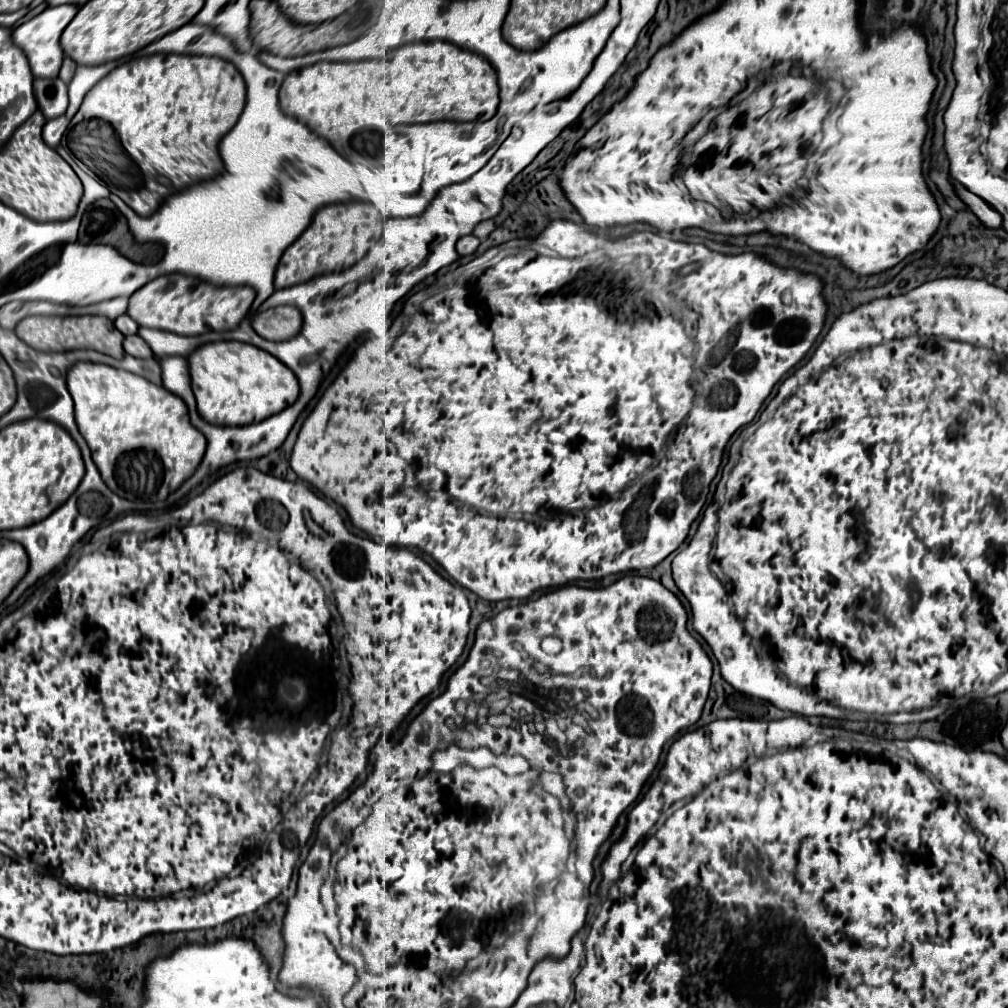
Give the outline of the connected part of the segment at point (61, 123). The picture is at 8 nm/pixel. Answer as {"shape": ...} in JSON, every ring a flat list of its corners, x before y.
{"shape":[[59,116,55,120,47,120,47,124,43,126,43,140,47,142,47,146,55,148,63,136,63,132,67,130,69,120,65,116]]}

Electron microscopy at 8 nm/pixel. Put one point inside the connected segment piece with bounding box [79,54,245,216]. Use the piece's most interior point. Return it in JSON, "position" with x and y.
{"position":[170,111]}

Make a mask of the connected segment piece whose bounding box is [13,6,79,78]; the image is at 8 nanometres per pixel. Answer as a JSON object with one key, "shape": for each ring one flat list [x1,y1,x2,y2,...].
{"shape":[[49,6,41,14,37,14,29,22,25,22,13,30,13,42,25,52,35,78,55,78,59,74,61,62,63,62,63,50,59,46,59,38,61,38,61,32,65,30,65,26,73,20,73,16,77,12,79,12,77,6,55,6,55,8]]}

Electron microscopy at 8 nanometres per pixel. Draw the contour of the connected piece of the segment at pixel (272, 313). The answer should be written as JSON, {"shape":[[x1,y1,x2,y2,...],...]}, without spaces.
{"shape":[[277,306,257,312,251,320,253,330,265,340,287,340,299,332,301,312,295,306]]}

